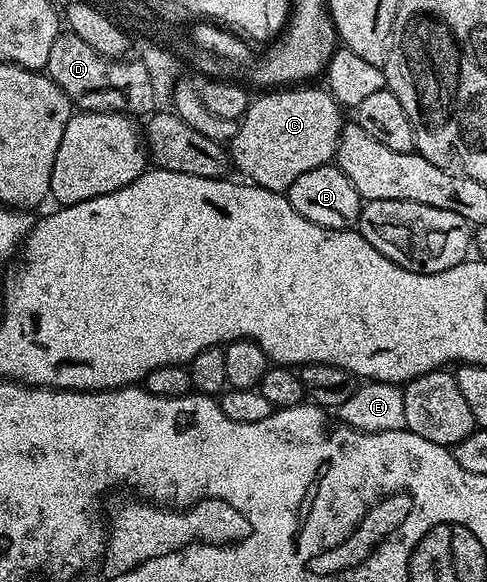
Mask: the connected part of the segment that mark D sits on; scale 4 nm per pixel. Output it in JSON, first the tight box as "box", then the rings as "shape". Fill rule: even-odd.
{"box":[46,32,157,115],"shape":[[[72,32],[56,38],[50,47],[50,59],[46,70],[53,83],[72,100],[77,110],[90,113],[115,113],[127,110],[129,114],[148,115],[157,108],[150,75],[139,59],[109,59],[94,51]],[[128,105],[128,106],[127,106]]]}

